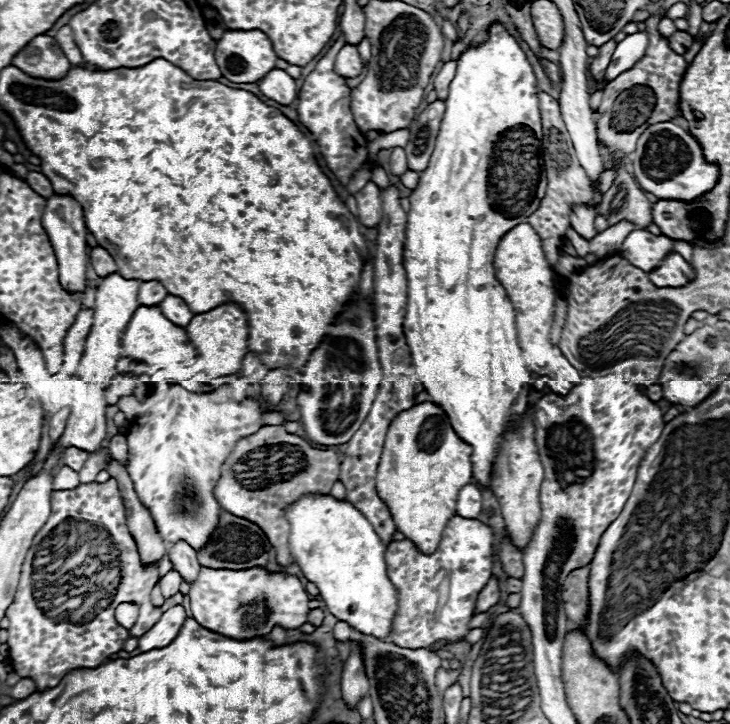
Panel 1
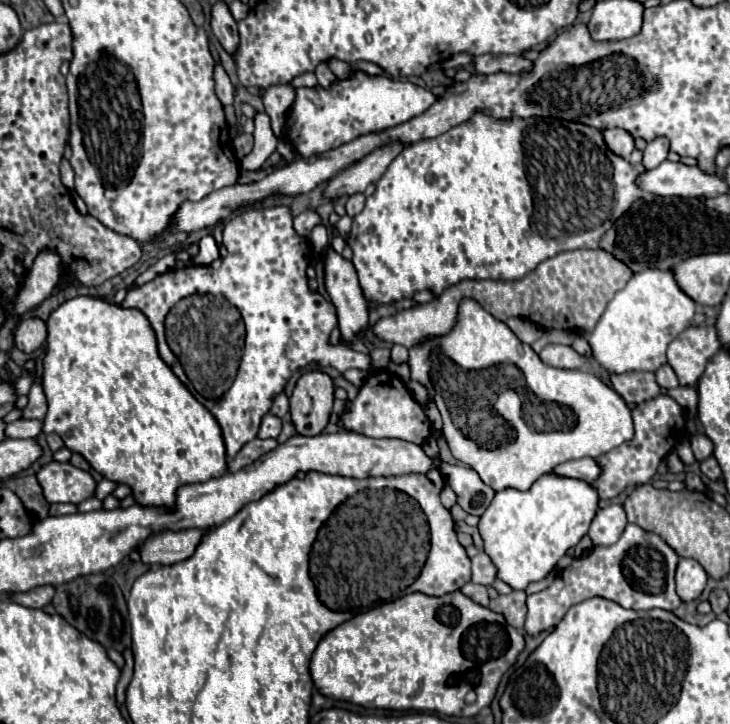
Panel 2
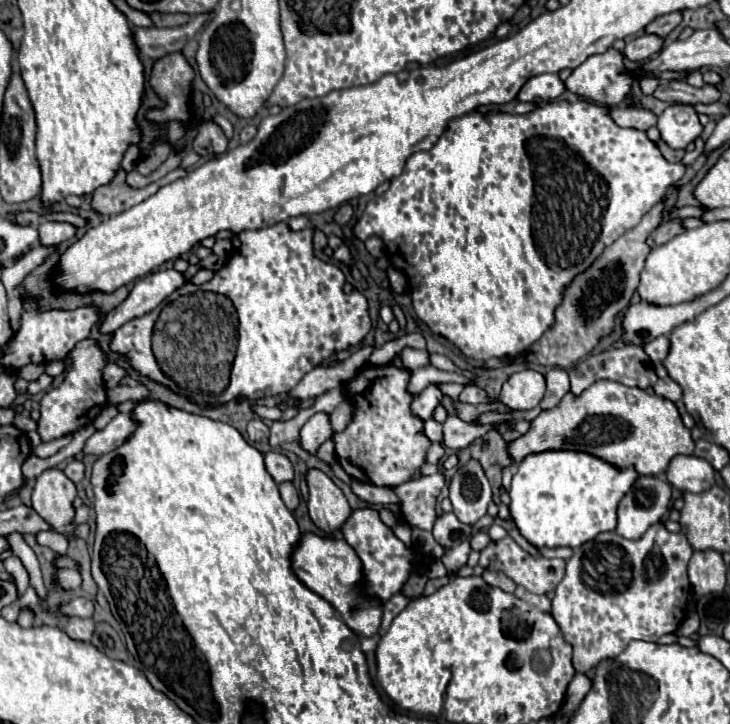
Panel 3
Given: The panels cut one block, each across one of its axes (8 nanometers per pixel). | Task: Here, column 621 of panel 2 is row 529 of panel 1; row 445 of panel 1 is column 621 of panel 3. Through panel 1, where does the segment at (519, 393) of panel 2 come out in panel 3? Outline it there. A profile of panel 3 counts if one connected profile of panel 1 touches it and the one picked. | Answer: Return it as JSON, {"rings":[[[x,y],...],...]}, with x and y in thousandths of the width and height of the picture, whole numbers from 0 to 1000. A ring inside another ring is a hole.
{"rings":[[[819,525],[795,547],[778,541],[762,564],[748,566],[729,580],[726,597],[696,613],[696,627],[712,638],[721,627],[781,619],[814,627],[847,646],[868,644],[874,655],[901,657],[915,649],[923,630],[948,630],[951,608],[937,588],[929,564],[918,552],[890,547],[877,536]]]}

